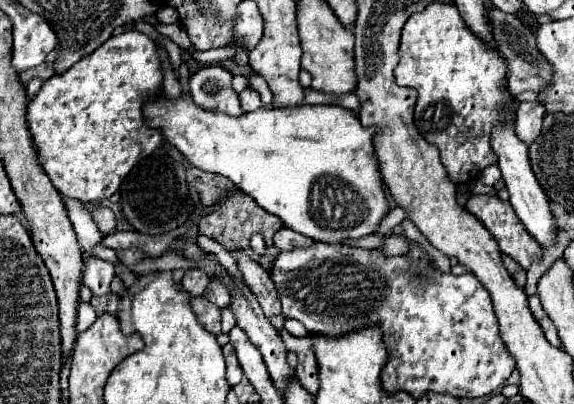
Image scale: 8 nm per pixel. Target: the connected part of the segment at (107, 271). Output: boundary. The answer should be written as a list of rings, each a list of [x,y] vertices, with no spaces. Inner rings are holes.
[[[89,256],[85,260],[85,272],[83,272],[83,284],[91,288],[93,296],[103,296],[109,292],[109,284],[115,276],[115,266],[107,260]]]

